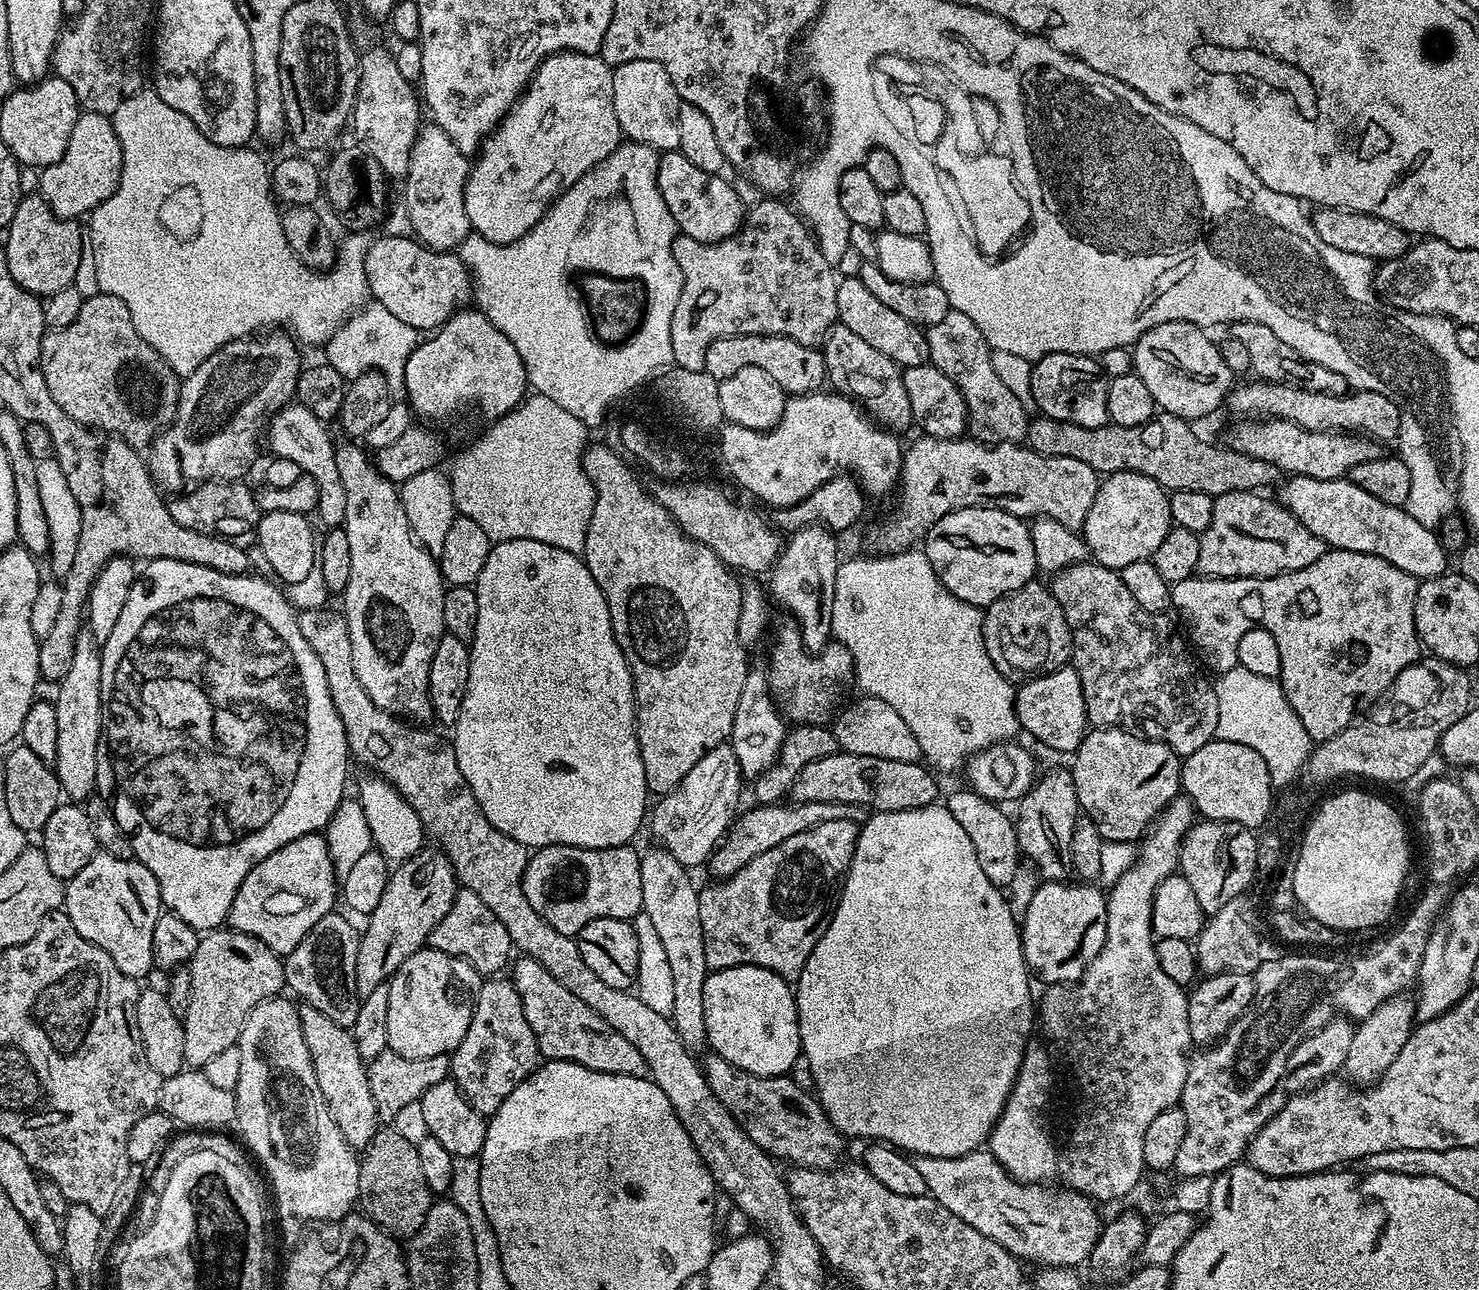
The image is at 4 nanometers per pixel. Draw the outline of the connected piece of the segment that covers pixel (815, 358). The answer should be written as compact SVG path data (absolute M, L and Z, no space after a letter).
M731 336L718 338L706 350L704 371L711 374L715 380L730 378L730 374L742 370L742 366L758 366L758 370L766 370L778 386L782 386L785 394L805 396L807 392L818 392L825 387L828 371L824 361L824 353L819 347L794 342L794 338L785 336Z

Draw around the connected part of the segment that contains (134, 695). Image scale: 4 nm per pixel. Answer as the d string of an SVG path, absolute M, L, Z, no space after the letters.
M181 560L147 561L132 584L130 598L126 598L126 606L122 606L122 614L114 626L114 631L110 634L110 638L102 642L102 647L100 648L100 665L102 666L102 730L100 731L100 745L98 746L96 792L102 799L108 801L118 826L130 838L133 857L139 860L142 866L146 866L146 870L150 870L150 874L154 874L154 878L158 882L161 905L167 911L178 914L178 918L182 918L182 922L190 922L190 926L194 926L197 933L200 934L211 932L221 927L227 921L228 911L234 902L234 894L238 894L238 886L242 886L242 878L246 878L246 874L250 874L250 870L254 870L254 866L258 866L258 862L262 862L262 858L266 858L270 854L274 854L274 850L294 842L294 838L305 836L311 832L317 834L323 833L331 822L334 812L338 810L339 804L346 798L344 783L348 780L350 753L348 743L346 742L346 730L342 726L342 718L338 718L338 714L334 710L334 702L330 698L330 686L326 682L326 670L322 670L322 662L318 662L318 654L314 654L314 650L310 650L310 642L306 642L306 638L302 638L297 609L293 608L287 595L281 589L279 592L270 581L263 580L260 576L252 575L235 576L234 574L226 574L213 568L198 566L190 562L182 562Z

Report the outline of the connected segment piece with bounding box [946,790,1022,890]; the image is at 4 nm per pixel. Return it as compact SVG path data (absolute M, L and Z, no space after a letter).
M963 790L964 792L952 792L946 799L946 806L950 814L966 830L970 843L974 846L974 854L978 854L978 866L986 873L986 878L995 888L1007 889L1014 882L1014 874L1022 867L1022 857L1018 838L1016 837L1016 825L1013 817L1003 812L1001 805L995 800L982 798L976 792Z

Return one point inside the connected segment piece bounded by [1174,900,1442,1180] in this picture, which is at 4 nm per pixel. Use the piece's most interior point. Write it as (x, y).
(1230, 1093)

